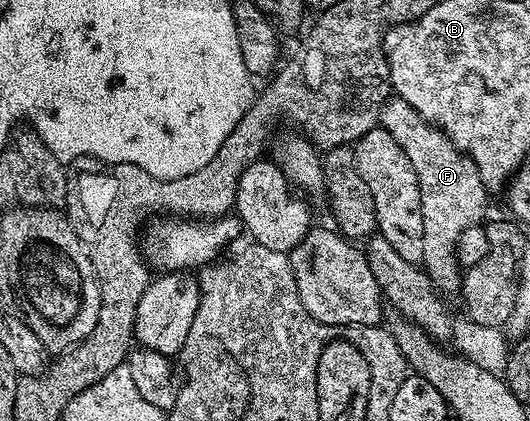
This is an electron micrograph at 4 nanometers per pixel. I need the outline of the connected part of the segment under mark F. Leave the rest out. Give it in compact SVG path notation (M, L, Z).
M392 97L380 110L379 126L387 129L390 137L402 145L402 153L410 157L414 173L418 177L418 189L422 193L422 267L428 272L437 292L459 292L462 287L462 267L458 262L456 242L458 237L475 223L483 224L484 206L490 192L484 186L475 165L438 127L410 109L406 101Z

